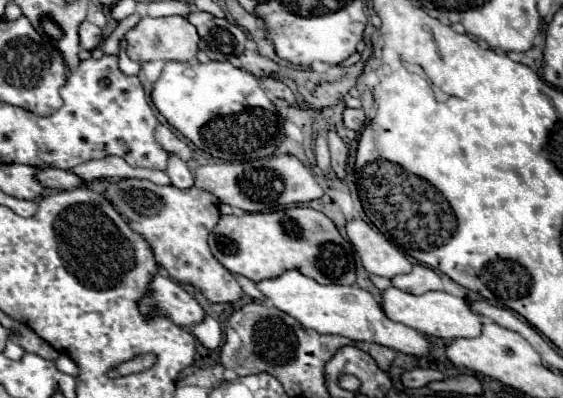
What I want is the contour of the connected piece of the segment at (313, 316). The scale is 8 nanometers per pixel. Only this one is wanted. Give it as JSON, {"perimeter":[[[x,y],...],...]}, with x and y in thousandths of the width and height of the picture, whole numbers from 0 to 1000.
{"perimeter":[[[508,681],[490,701],[472,701],[455,711],[458,726],[483,756],[497,781],[526,796],[544,827],[558,827],[575,842],[607,842],[625,857],[661,857],[682,872],[696,872],[721,892],[760,897],[764,857],[742,827],[732,827],[718,812],[703,812],[686,796],[679,761],[661,736],[639,721],[611,721],[611,716],[568,716],[551,696],[540,696],[529,681]]]}

